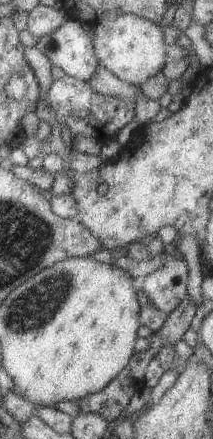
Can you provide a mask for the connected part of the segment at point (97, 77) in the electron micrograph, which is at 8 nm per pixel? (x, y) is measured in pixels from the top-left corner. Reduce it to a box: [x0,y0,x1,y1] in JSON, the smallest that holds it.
[88,65,141,101]

